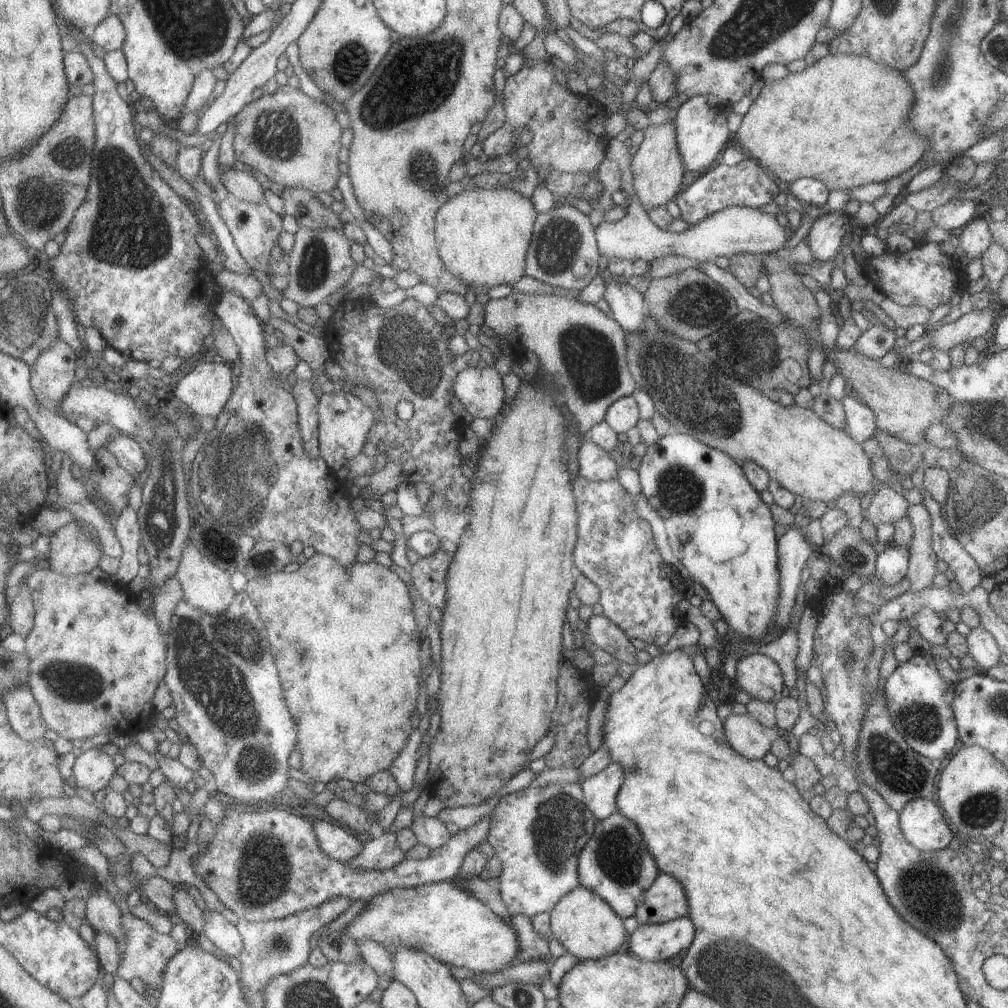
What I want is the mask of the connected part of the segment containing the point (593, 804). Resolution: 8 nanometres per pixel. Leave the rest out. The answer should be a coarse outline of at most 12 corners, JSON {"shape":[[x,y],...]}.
{"shape":[[618,763],[582,782],[596,822],[616,810],[623,773]]}

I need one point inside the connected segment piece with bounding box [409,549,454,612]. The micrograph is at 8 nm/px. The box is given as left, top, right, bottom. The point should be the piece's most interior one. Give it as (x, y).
(428, 574)

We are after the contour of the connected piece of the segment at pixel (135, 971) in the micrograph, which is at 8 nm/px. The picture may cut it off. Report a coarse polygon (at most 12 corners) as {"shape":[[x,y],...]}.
{"shape":[[133,916],[122,921],[126,947],[118,975],[141,977],[158,995],[179,952],[173,936]]}

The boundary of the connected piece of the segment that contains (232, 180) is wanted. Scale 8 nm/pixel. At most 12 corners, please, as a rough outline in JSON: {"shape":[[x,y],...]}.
{"shape":[[234,168],[221,175],[229,194],[265,203],[266,182]]}

